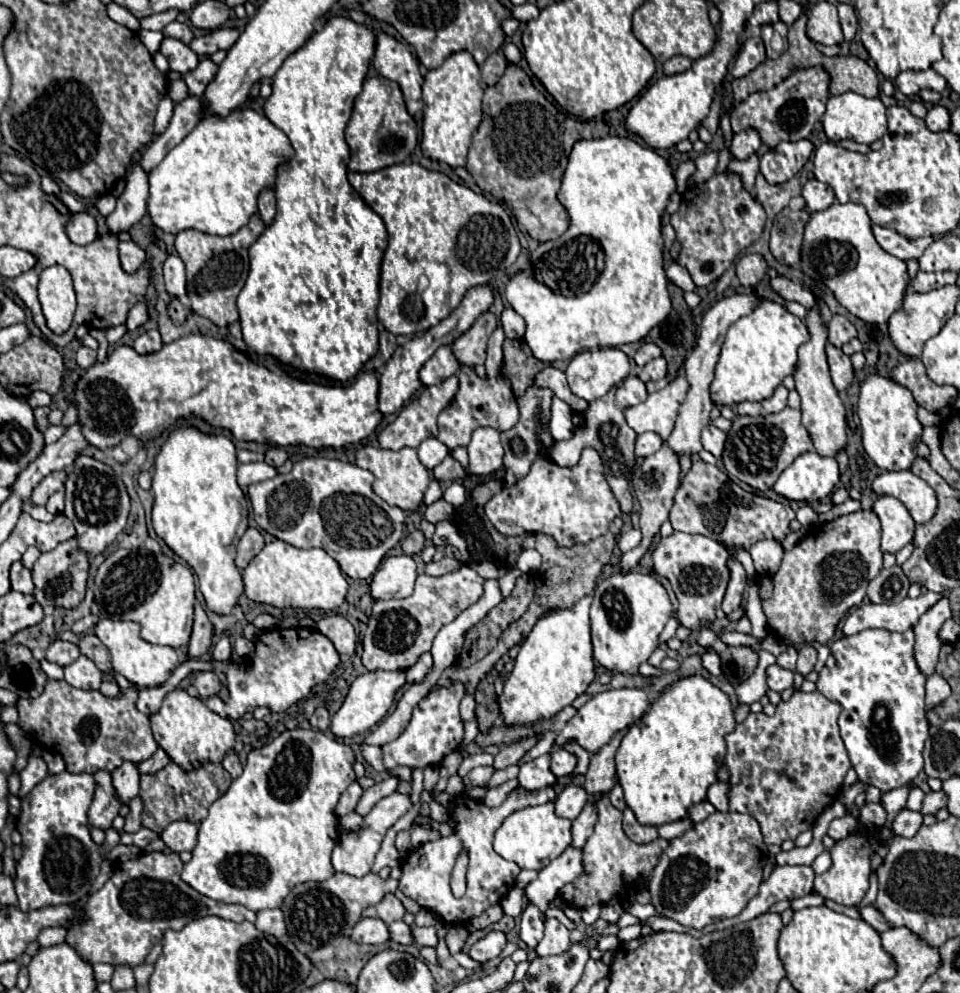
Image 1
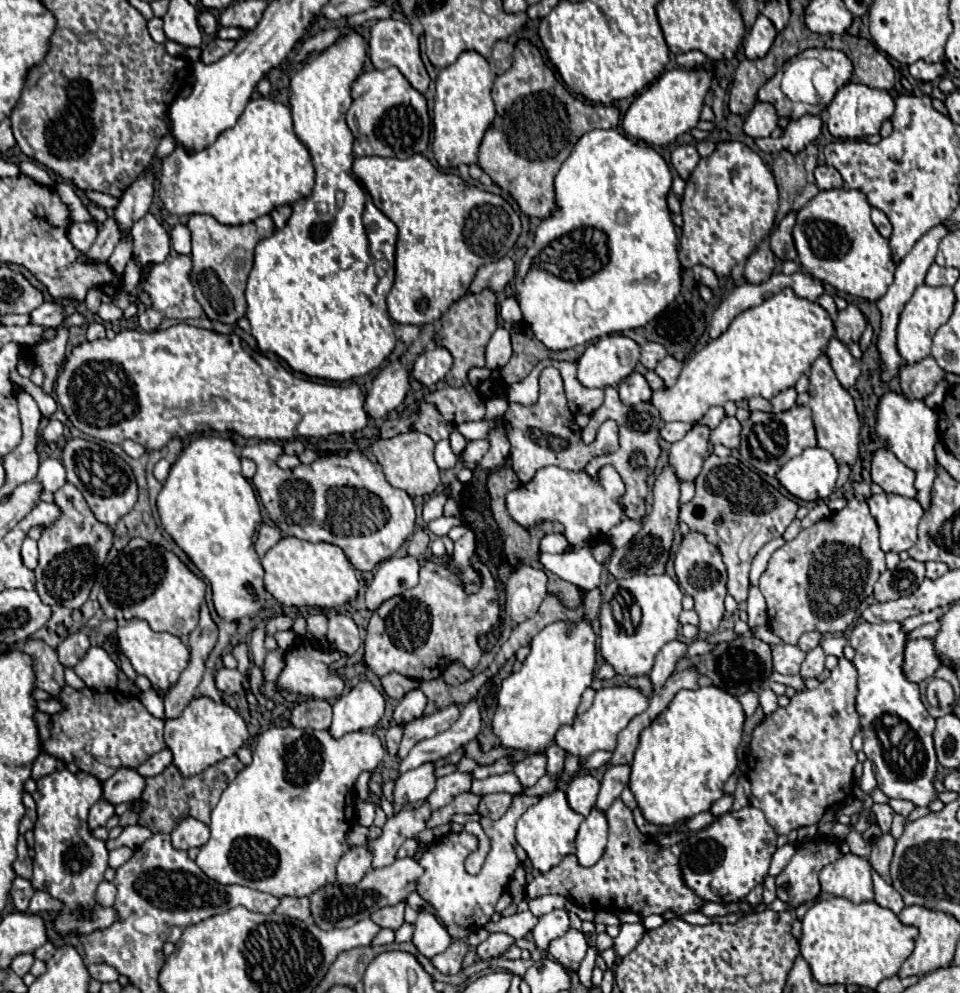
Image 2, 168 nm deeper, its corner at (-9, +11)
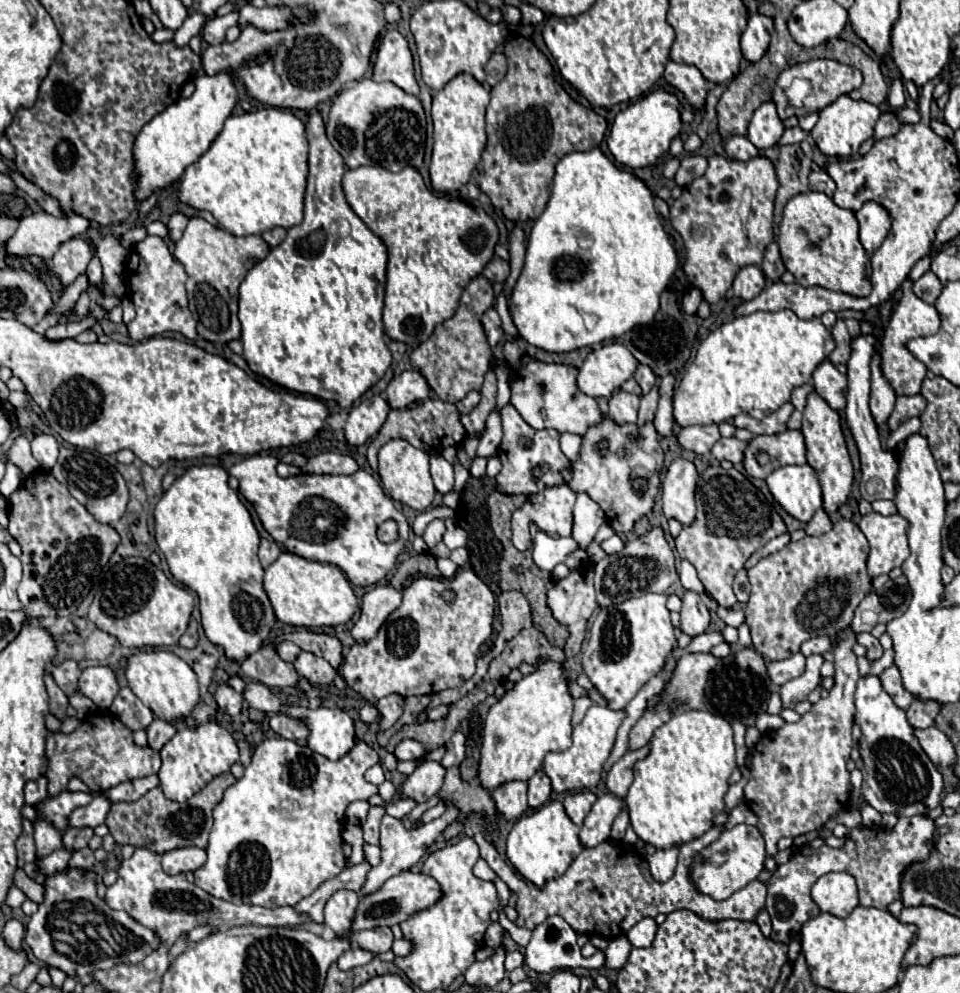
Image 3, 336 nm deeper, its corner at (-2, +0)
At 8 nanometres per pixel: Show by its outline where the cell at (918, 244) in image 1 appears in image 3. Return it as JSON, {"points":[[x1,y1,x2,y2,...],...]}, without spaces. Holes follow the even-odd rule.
{"points":[[869,201,869,205,863,205,855,215,859,219,861,245,869,255,873,255,889,233,889,213,885,213,881,205,873,205,873,201]]}

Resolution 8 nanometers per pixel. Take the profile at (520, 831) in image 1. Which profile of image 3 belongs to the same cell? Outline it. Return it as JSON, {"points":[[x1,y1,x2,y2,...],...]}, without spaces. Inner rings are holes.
{"points":[[549,801,543,807,517,819,507,837,507,857,525,879,535,883,537,887,543,887,547,881,565,873,571,861,583,851,577,833,579,827,569,821,561,801]]}

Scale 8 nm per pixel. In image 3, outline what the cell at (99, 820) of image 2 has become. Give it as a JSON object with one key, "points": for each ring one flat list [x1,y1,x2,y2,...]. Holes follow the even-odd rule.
{"points":[[71,827,63,835,63,845,73,849,73,851,77,851,77,849,87,847,91,837,93,837,93,829,91,827]]}

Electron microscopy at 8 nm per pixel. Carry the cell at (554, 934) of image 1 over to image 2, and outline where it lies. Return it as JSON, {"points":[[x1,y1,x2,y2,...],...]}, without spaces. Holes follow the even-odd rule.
{"points":[[570,928,562,938,556,938,550,944,550,954,556,958,556,962,560,962,562,966,568,966,568,970,576,972,586,956,588,944,582,932]]}

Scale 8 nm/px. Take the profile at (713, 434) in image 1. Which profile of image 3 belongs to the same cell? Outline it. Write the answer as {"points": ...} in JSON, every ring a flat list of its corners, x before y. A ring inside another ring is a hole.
{"points":[[721,437,713,449,711,449,711,455,719,461,727,459,731,463,741,463,741,457,743,457,743,451,745,451,745,443,739,441,737,437]]}

